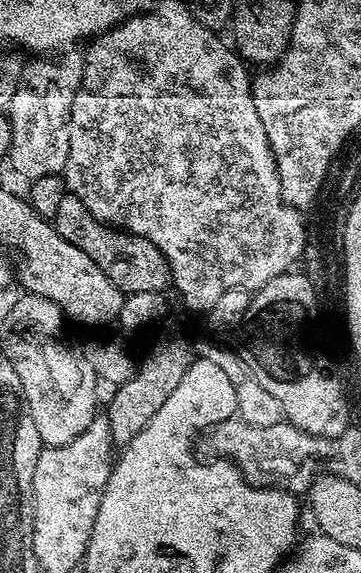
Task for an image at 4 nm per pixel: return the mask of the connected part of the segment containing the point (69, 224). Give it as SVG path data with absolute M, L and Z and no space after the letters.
M69 193L62 197L58 213L54 216L54 226L61 237L70 241L70 245L78 245L78 249L82 249L82 253L86 253L86 257L90 257L102 273L114 281L119 291L133 295L147 291L163 292L164 286L169 286L169 261L157 247L140 235L101 223L77 195Z

